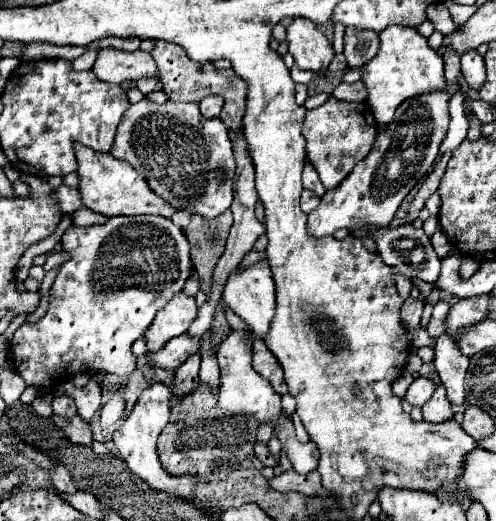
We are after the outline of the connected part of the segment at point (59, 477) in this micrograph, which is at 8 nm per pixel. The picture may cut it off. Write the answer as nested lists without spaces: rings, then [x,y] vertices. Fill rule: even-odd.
[[[57,461],[57,465],[55,465],[55,469],[51,471],[51,479],[53,479],[53,485],[55,485],[55,489],[57,489],[59,493],[75,493],[75,491],[77,491],[77,487],[73,485],[67,469],[65,469],[63,463],[59,463],[59,461]]]

